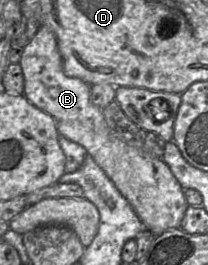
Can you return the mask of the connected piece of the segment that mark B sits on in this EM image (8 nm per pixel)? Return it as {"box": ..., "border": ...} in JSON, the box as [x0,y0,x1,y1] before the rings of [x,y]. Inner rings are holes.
{"box":[19,26,189,236],"border":[[[41,26],[23,48],[19,64],[24,76],[23,95],[53,117],[61,136],[85,148],[129,202],[144,227],[155,236],[180,228],[189,204],[169,166],[162,159],[128,145],[110,131],[102,109],[91,102],[90,85],[65,75],[56,37],[47,26]]]}

